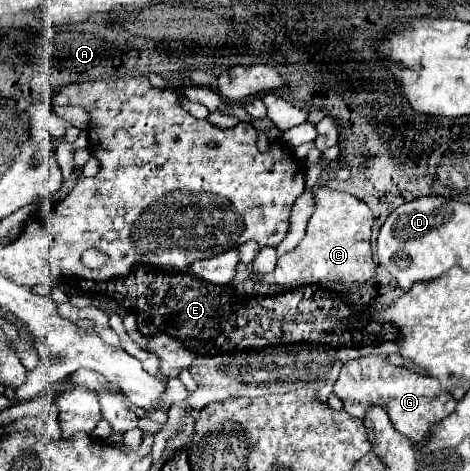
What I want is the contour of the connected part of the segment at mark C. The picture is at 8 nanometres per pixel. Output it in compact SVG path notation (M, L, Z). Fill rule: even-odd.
M319 187L313 191L315 211L307 223L307 235L289 253L277 259L273 271L277 271L279 283L289 283L293 287L301 285L323 285L331 281L343 283L365 283L375 271L371 257L371 209L349 193L341 193L329 187Z

